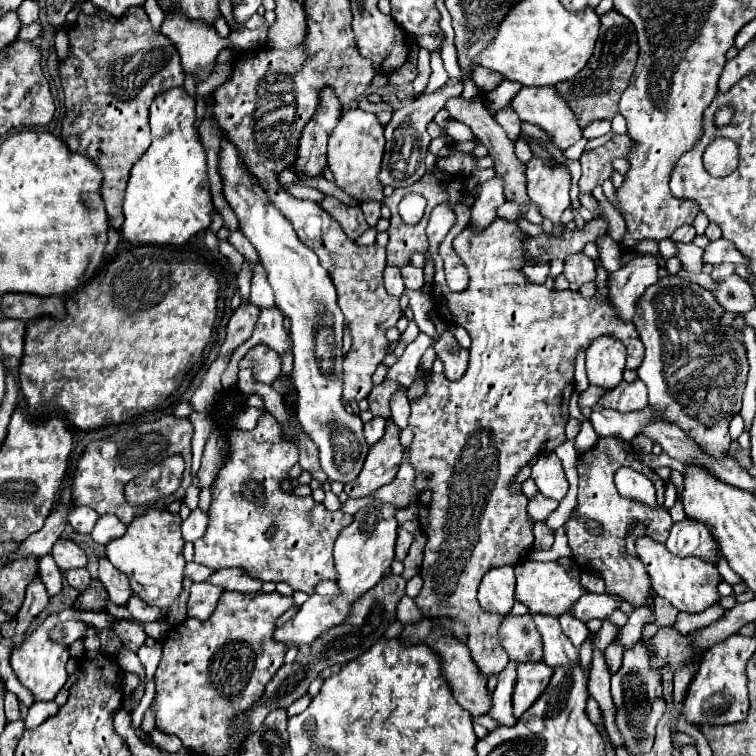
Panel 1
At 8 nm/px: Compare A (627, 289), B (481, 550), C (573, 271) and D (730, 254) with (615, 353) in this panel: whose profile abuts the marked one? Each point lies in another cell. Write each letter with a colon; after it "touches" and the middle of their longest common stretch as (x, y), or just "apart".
A: apart
B: touches (615, 339)
C: apart
D: apart

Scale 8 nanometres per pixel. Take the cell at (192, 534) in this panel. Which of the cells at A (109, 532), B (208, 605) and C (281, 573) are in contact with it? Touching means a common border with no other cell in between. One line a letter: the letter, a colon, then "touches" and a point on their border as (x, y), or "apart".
A: apart
B: apart
C: touches (206, 527)

